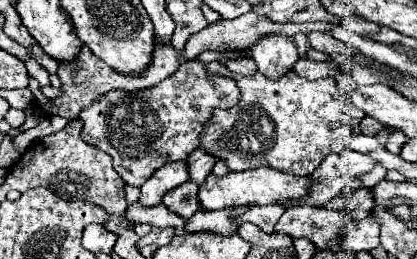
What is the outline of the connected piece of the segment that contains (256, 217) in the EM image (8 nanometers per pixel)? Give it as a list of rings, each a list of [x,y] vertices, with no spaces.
[[[255,205],[251,207],[245,215],[241,215],[241,223],[249,221],[249,223],[255,223],[261,231],[269,233],[269,235],[277,235],[275,231],[275,223],[281,219],[285,209],[281,209],[281,205]]]

